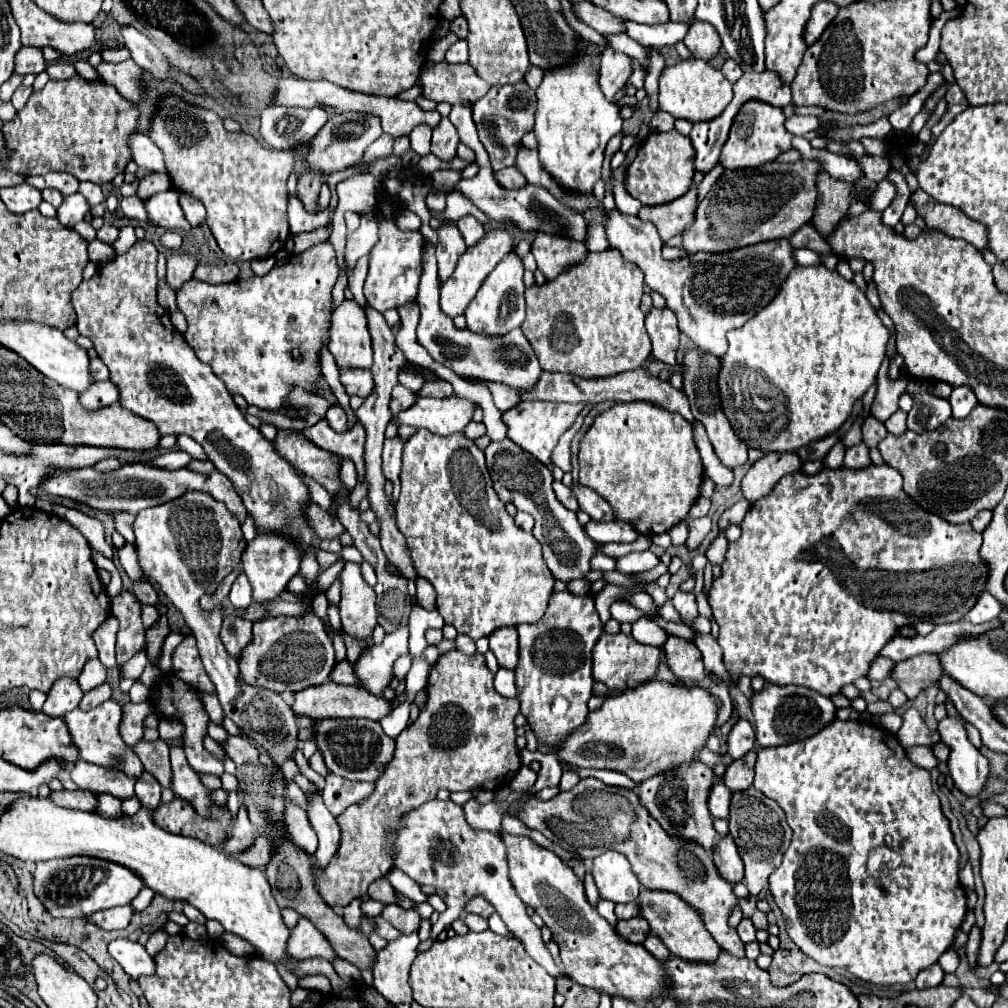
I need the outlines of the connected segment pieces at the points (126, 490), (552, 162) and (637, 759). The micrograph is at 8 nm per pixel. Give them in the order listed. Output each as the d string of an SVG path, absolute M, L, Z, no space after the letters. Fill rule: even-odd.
M147 463L123 465L123 467L119 467L117 471L111 471L111 473L99 473L95 467L87 467L87 469L55 473L53 477L45 479L41 487L49 495L69 497L73 501L87 503L89 507L95 507L95 509L103 509L103 511L119 509L119 511L131 511L131 513L139 513L141 509L163 505L167 501L179 499L179 497L183 497L183 493L189 493L191 489L195 489L195 491L207 493L207 495L215 497L217 501L225 503L227 509L231 509L231 513L235 513L239 523L243 523L245 517L247 517L247 509L243 507L241 497L235 493L231 481L219 471L197 473L197 471L191 471L187 467L175 469L175 471L167 471L167 469L151 467Z
M579 41L579 55L575 65L555 71L545 71L543 83L537 89L537 115L535 115L535 137L539 141L539 161L551 179L571 193L591 195L595 183L601 179L601 165L605 161L605 147L609 139L619 133L623 121L619 117L619 107L607 101L599 89L599 61L603 49L591 41Z
M647 681L647 685L605 699L597 711L589 711L587 721L567 735L567 741L555 749L555 755L559 763L619 771L639 783L669 767L693 761L697 749L701 749L713 733L717 711L719 703L709 689Z

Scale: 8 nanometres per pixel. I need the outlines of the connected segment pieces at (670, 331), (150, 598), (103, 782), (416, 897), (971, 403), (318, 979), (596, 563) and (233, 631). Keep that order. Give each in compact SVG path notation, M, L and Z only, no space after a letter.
M665 307L653 311L645 317L645 327L653 343L653 355L669 365L675 365L675 351L679 347L679 327L675 313Z
M137 581L137 583L133 583L133 595L135 595L141 603L157 605L157 593L155 593L155 589L151 587L149 581Z
M83 759L77 761L71 769L71 779L77 783L79 789L89 789L95 793L109 793L113 797L129 799L134 796L136 780L127 777L121 771L115 769L105 769L93 763L85 763Z
M391 869L389 875L387 875L387 879L389 879L389 883L391 883L397 891L405 893L407 897L413 897L413 901L417 901L417 903L427 901L427 895L419 889L419 885L417 885L411 877L407 877L401 869Z
M955 387L949 401L951 401L951 411L953 411L955 419L967 417L973 411L973 407L977 405L977 399L969 387Z
M323 975L306 976L299 979L301 989L312 989L320 992L329 992L329 979Z
M603 553L593 557L593 569L601 569L601 571L615 571L617 569L617 561L613 557L607 557Z
M229 615L223 619L223 629L221 629L221 641L231 653L231 657L239 657L241 649L251 641L251 621L241 619L239 615Z

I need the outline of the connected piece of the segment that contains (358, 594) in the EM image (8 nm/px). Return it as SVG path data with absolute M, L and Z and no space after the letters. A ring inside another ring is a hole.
M345 561L345 567L337 579L341 581L339 615L345 633L359 641L371 639L377 625L375 591L363 581L361 567L351 561Z

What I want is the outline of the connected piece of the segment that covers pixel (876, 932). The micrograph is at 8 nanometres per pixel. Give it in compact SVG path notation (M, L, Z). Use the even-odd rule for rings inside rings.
M835 719L831 725L827 725L825 729L821 729L817 735L813 735L809 739L803 739L803 741L797 741L791 745L759 749L753 785L765 797L771 797L781 805L781 809L787 815L787 823L793 829L793 839L791 839L789 849L783 855L783 863L769 877L769 889L775 897L775 903L783 911L789 937L795 941L795 945L805 955L809 955L811 959L815 959L823 967L845 969L851 975L859 977L861 981L879 983L879 985L905 985L909 981L915 981L915 977L921 969L937 963L941 953L945 953L953 945L955 933L957 933L957 929L959 929L959 925L967 913L965 891L963 891L963 885L959 883L959 875L957 875L959 873L959 851L953 843L949 821L941 813L939 797L931 789L929 771L925 771L925 769L921 769L909 761L905 749L899 745L899 741L893 733L883 731L883 729L879 729L871 723L865 723L865 721L839 721L839 719ZM881 845L887 845L889 849L897 851L903 857L903 863L897 869L889 871L885 875L885 879L871 879L869 873L865 871L867 853L873 847L881 847Z

